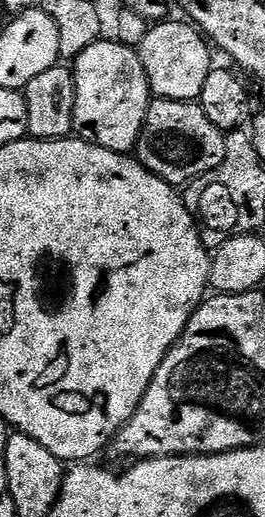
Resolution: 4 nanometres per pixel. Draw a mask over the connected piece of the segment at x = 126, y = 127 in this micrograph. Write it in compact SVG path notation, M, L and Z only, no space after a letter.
M96 40L74 55L73 62L72 131L94 146L120 152L134 151L143 111L149 101L147 77L139 66L136 51L121 43Z

